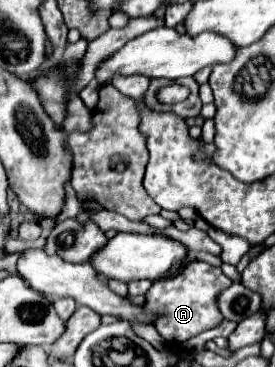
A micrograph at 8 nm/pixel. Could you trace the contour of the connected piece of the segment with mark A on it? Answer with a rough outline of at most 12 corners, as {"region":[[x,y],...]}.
{"region":[[195,260],[155,280],[143,308],[169,346],[223,320],[233,280]]}

